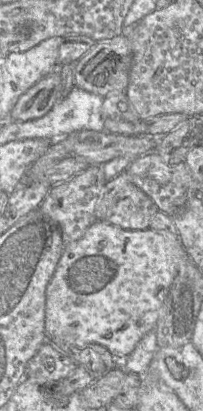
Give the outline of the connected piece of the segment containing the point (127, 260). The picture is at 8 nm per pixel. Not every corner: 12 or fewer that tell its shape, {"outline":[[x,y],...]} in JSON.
{"outline":[[95,221],[46,289],[48,342],[126,359],[154,329],[177,233]]}

